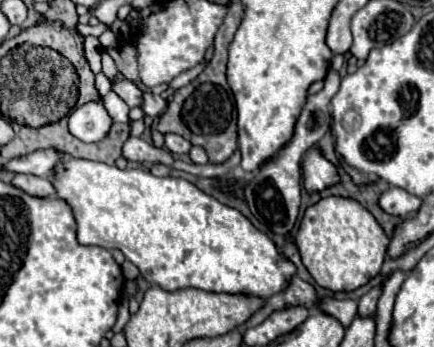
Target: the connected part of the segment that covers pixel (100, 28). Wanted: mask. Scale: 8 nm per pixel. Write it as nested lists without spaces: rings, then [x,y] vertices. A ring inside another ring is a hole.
[[[79,23],[77,26],[77,30],[78,32],[83,36],[86,37],[88,35],[92,35],[95,37],[99,37],[100,34],[102,34],[108,27],[103,24],[103,23],[99,23],[96,26],[91,26],[89,24],[82,24]]]

